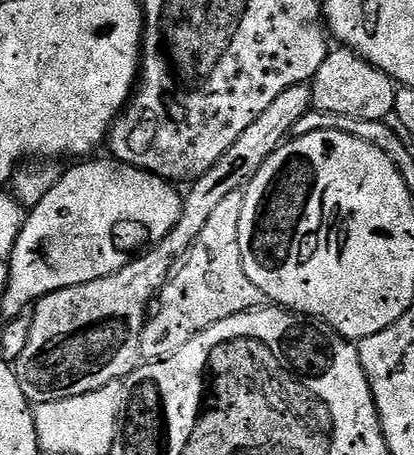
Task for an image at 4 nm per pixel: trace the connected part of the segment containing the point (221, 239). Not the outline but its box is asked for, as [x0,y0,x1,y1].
[140,190,265,361]

